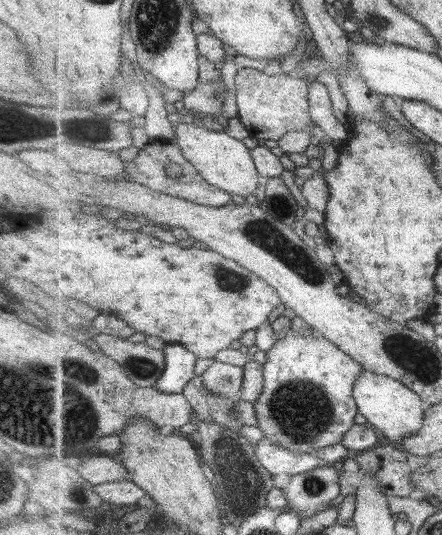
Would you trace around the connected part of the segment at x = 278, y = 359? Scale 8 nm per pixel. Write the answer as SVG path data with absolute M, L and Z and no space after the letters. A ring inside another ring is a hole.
M290 329L266 354L264 392L254 403L258 427L264 436L276 445L301 453L315 453L320 448L342 443L344 435L356 424L354 418L359 410L354 385L365 370L362 364L316 330L300 336Z

